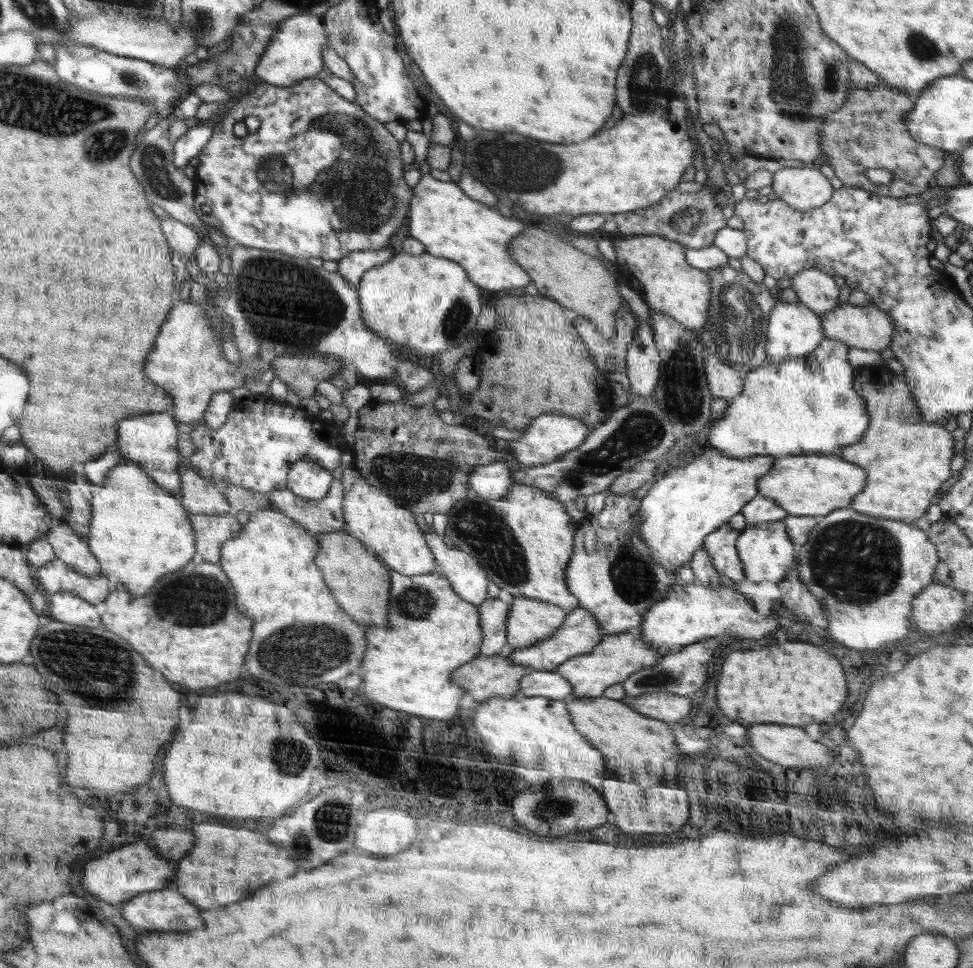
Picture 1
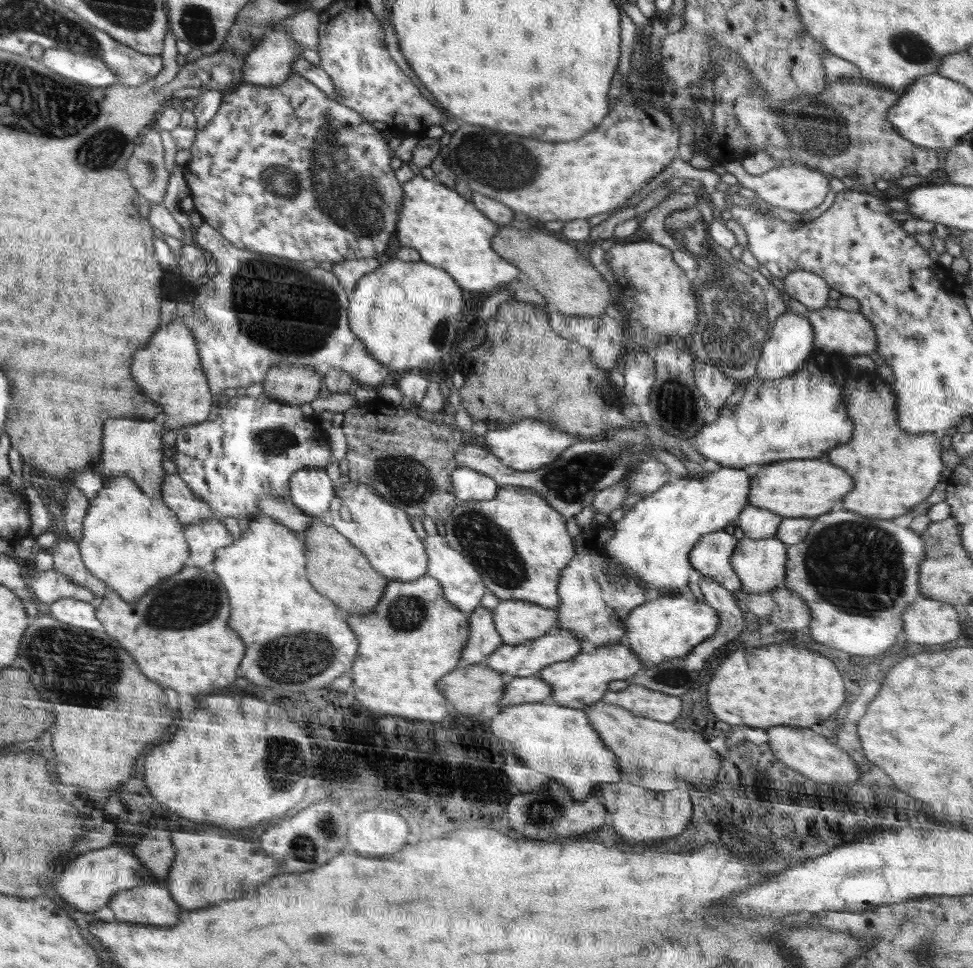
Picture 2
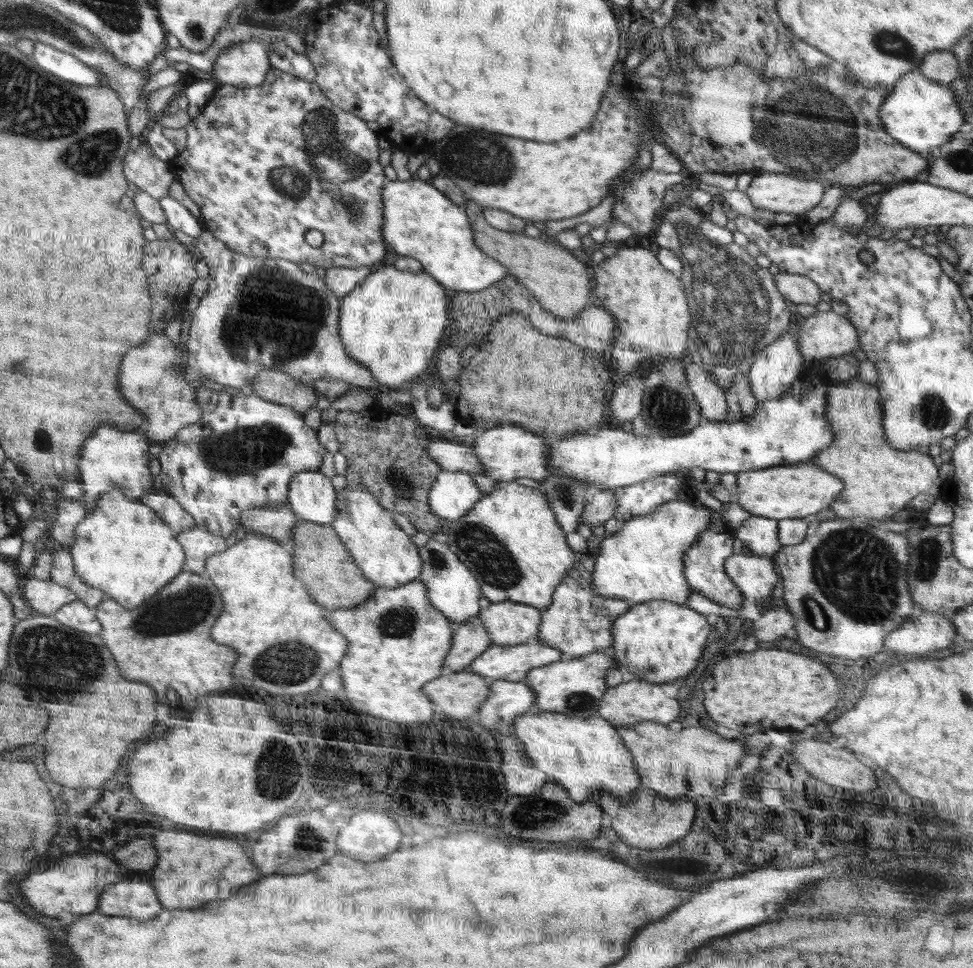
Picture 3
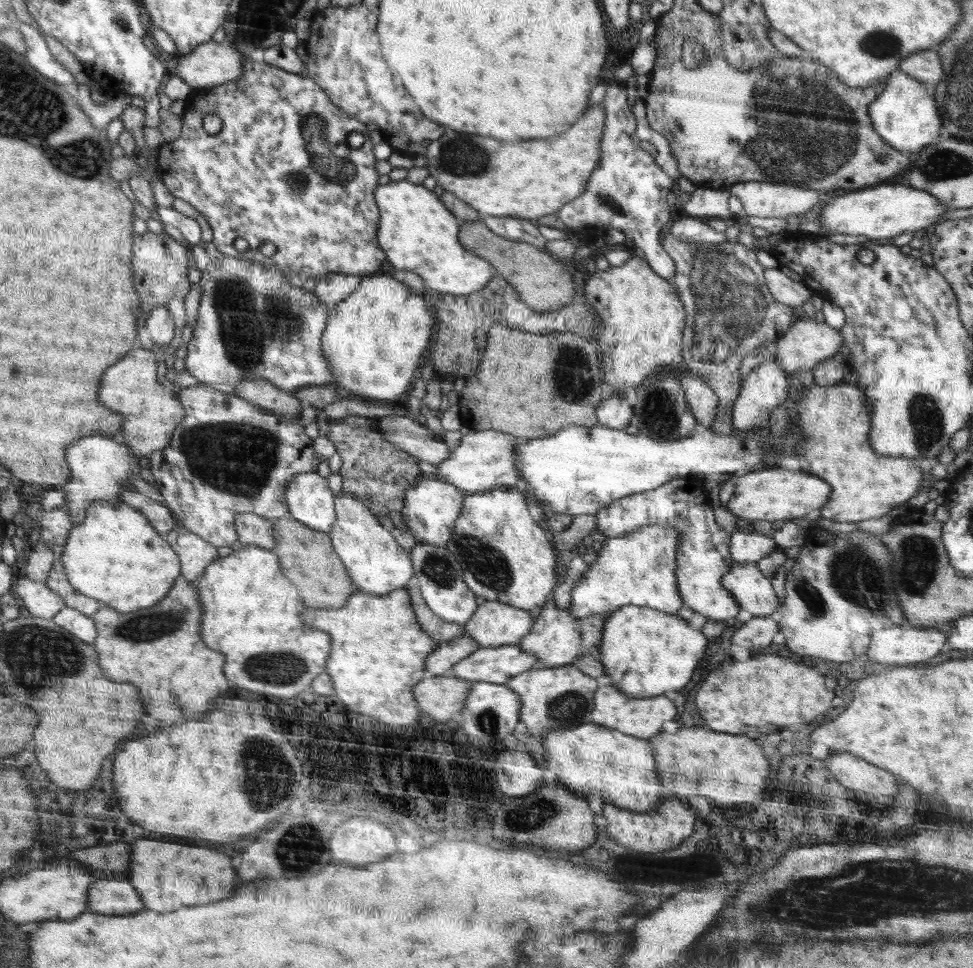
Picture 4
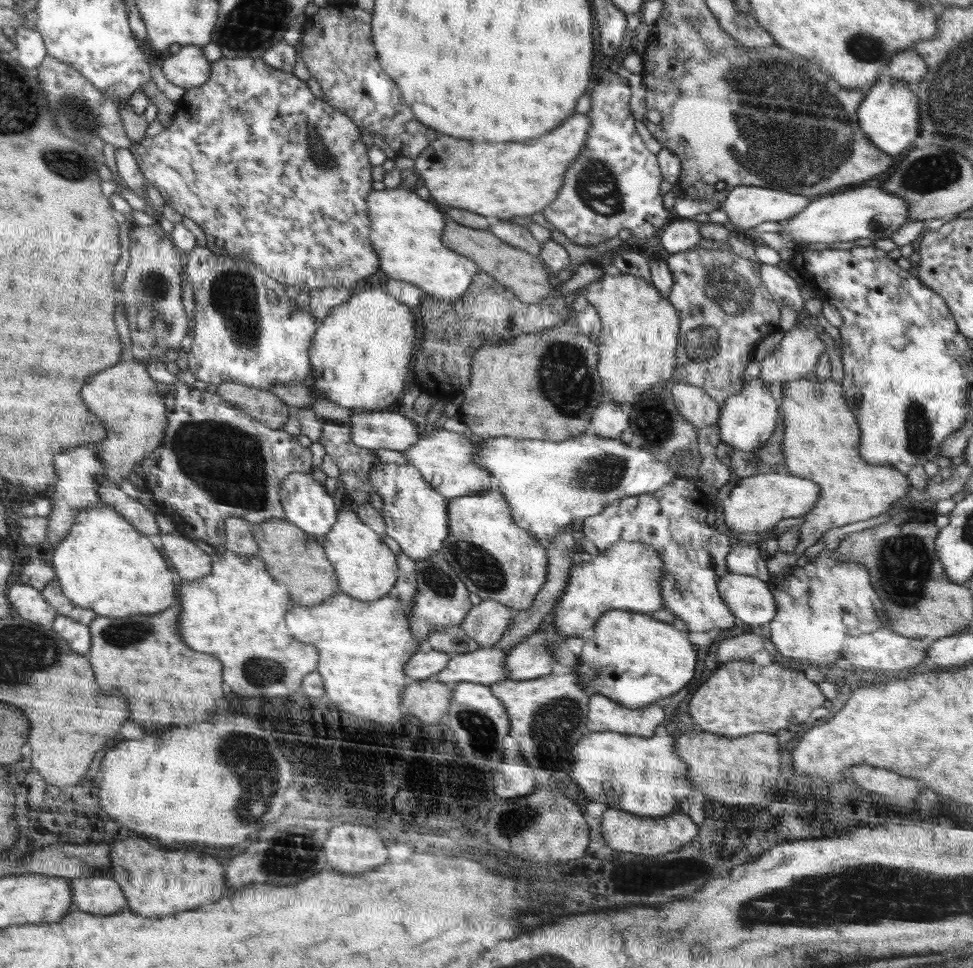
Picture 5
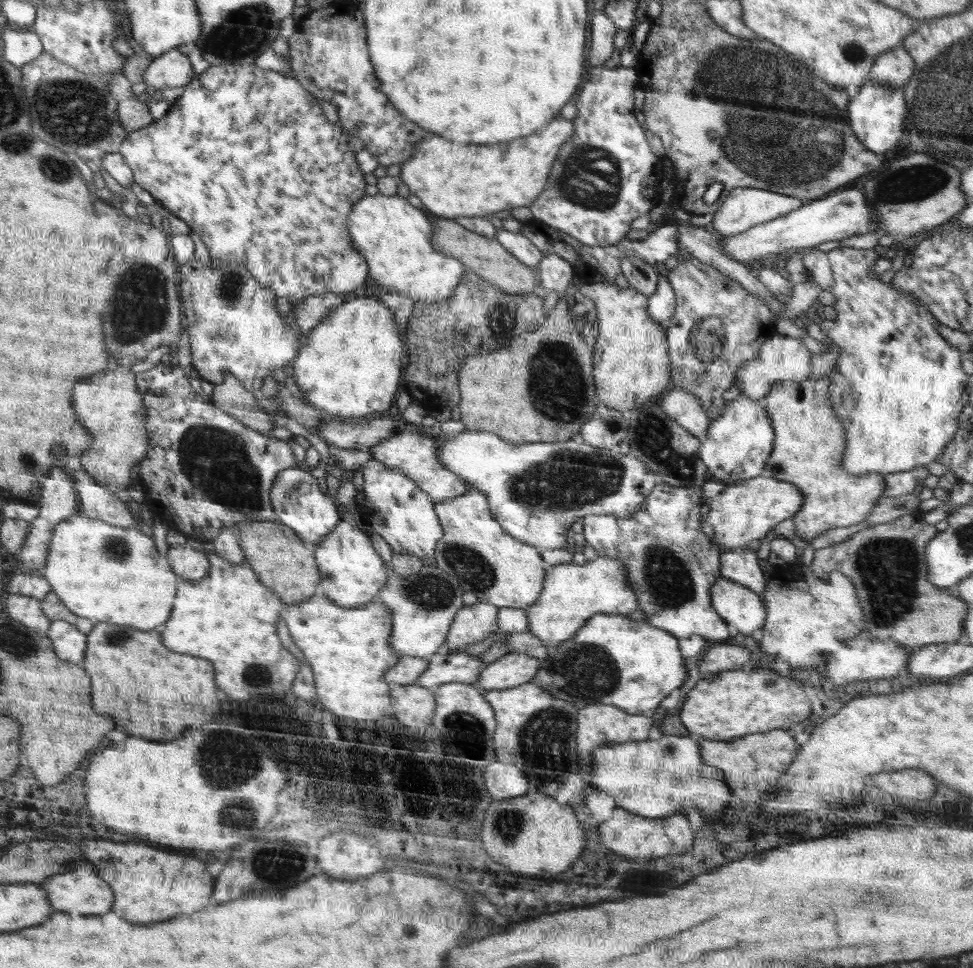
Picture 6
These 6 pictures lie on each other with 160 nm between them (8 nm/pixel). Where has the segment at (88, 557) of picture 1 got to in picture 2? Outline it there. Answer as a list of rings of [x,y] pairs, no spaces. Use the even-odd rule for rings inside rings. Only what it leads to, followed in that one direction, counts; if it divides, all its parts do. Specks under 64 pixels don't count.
[[[58,539],[50,551],[53,556],[53,569],[64,574],[64,577],[79,583],[80,586],[91,590],[95,594],[95,599],[90,603],[98,608],[108,588],[105,582],[96,579],[94,574],[84,566],[78,543],[72,539]]]

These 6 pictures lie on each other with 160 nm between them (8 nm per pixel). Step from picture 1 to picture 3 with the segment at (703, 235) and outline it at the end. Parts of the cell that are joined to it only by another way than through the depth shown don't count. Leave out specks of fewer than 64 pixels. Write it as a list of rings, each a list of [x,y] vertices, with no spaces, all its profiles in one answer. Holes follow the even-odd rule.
[[[676,200],[672,204],[672,209],[666,211],[662,217],[652,240],[659,247],[669,249],[680,259],[680,262],[683,262],[679,279],[685,286],[685,296],[690,317],[692,317],[685,356],[690,356],[692,362],[696,362],[696,365],[712,375],[720,388],[728,391],[733,386],[732,380],[736,375],[748,374],[756,355],[776,342],[784,331],[788,331],[795,317],[788,308],[786,300],[778,292],[773,275],[768,268],[760,267],[756,263],[756,257],[752,257],[745,246],[722,245],[704,238],[696,231],[699,224],[705,219],[705,211],[691,209]]]

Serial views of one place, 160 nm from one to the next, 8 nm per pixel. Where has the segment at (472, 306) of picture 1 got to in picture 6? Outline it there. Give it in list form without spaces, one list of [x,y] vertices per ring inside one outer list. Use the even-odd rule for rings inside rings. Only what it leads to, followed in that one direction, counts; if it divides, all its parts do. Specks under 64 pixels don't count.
[[[354,298],[346,301],[340,310],[323,319],[320,325],[307,336],[309,339],[302,344],[299,357],[288,370],[293,376],[301,396],[305,402],[322,410],[323,415],[330,419],[360,418],[372,412],[388,410],[400,384],[402,372],[402,356],[404,343],[398,332],[398,323],[394,326],[396,315],[384,303],[376,298]]]

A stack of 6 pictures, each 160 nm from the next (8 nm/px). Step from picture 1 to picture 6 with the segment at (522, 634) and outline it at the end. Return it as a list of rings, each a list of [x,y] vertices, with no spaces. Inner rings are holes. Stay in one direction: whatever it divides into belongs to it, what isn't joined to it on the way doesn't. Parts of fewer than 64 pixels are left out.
[[[480,602],[462,607],[454,615],[443,649],[449,653],[482,642],[499,630],[498,606]]]

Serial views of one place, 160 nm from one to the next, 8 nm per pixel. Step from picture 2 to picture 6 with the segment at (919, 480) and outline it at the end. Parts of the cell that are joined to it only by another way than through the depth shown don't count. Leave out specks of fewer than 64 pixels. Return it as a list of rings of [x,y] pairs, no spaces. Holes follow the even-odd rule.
[[[824,377],[824,379],[819,379],[816,381],[813,381],[809,378],[805,381],[784,380],[772,386],[769,389],[768,394],[763,397],[764,408],[766,409],[767,415],[771,420],[771,425],[773,426],[775,435],[772,452],[766,459],[763,469],[766,470],[766,472],[770,472],[770,476],[776,480],[782,480],[782,482],[792,482],[792,484],[797,486],[799,491],[802,493],[803,505],[800,507],[800,510],[796,511],[796,514],[793,516],[793,521],[796,534],[806,542],[810,542],[813,538],[816,538],[822,534],[822,532],[830,530],[830,528],[850,526],[864,521],[865,518],[870,514],[870,511],[876,506],[876,500],[881,498],[882,493],[886,490],[884,474],[880,474],[879,472],[870,472],[866,474],[848,474],[841,467],[841,460],[843,459],[843,454],[846,448],[846,433],[844,427],[842,426],[841,420],[839,420],[839,418],[833,413],[833,410],[831,409],[831,402],[829,402],[829,399],[827,398],[827,388],[829,387],[828,382],[829,377]]]

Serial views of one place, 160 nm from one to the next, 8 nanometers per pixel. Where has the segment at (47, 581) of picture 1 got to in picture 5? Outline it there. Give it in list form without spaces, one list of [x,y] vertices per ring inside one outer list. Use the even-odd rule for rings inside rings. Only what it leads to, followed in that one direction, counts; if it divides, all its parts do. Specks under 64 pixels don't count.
[[[13,584],[8,598],[18,616],[42,625],[51,625],[59,615],[54,606],[47,602],[40,590],[27,584]]]

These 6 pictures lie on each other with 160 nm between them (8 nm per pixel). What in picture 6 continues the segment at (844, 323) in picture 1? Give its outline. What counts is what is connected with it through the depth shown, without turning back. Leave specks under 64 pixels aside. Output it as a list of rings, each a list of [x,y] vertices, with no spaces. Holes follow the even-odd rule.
[[[777,333],[762,343],[756,358],[744,362],[744,366],[736,372],[733,383],[740,389],[740,395],[758,400],[765,397],[776,383],[784,380],[805,381],[811,374],[811,368],[812,352],[802,344],[802,341]]]

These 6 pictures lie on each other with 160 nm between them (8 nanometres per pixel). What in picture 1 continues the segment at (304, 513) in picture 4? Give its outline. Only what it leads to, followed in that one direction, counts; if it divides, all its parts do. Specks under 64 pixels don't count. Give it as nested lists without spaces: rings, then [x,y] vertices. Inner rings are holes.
[[[301,459],[291,466],[287,489],[308,500],[321,500],[331,490],[332,474],[327,467],[310,459]]]

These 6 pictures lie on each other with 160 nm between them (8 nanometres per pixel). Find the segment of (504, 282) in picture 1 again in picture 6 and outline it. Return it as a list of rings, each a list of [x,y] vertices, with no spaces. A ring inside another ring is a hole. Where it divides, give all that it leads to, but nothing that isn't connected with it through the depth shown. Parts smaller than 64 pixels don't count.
[[[377,195],[364,198],[352,214],[348,214],[352,226],[352,246],[368,258],[367,265],[372,266],[370,280],[381,286],[384,293],[400,293],[415,302],[436,304],[450,298],[459,286],[467,267],[458,258],[442,254],[431,245],[434,236],[434,224],[430,218],[412,208],[403,197]]]

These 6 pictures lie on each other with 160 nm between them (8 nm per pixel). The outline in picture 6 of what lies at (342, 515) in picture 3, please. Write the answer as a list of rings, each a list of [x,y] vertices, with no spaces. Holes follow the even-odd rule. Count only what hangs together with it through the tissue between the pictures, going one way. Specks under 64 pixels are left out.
[[[339,522],[335,530],[325,537],[315,549],[315,561],[318,563],[323,581],[319,583],[319,593],[327,596],[332,602],[344,608],[361,607],[373,602],[379,590],[388,582],[388,570],[384,562],[372,548],[368,536],[358,530],[356,525]]]

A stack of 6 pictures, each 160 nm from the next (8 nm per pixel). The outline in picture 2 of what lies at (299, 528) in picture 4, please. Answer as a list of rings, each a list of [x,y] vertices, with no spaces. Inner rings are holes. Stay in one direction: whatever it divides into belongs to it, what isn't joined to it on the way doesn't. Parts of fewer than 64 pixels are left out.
[[[314,521],[300,536],[304,546],[308,546],[308,578],[312,578],[311,585],[348,612],[370,614],[374,611],[389,581],[371,565],[363,551],[327,522]]]

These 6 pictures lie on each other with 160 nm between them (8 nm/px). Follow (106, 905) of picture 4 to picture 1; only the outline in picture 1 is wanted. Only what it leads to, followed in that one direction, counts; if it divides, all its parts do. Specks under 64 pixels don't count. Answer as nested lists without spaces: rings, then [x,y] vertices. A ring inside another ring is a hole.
[[[155,890],[139,894],[121,904],[122,918],[135,930],[142,928],[142,931],[151,932],[152,930],[172,930],[172,932],[186,932],[202,926],[200,910],[190,904],[182,894],[176,890]],[[148,928],[148,930],[144,930]]]

